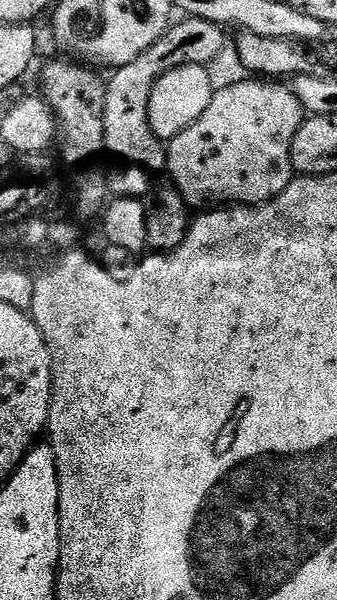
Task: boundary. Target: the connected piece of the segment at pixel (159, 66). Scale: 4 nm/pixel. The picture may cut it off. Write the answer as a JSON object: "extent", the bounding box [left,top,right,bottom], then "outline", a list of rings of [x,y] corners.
{"extent":[104,18,225,198],"outline":[[[184,18],[181,24],[173,23],[165,32],[162,38],[158,38],[158,42],[154,42],[154,46],[150,46],[150,50],[146,50],[142,54],[138,54],[138,58],[134,58],[134,62],[126,62],[126,66],[115,69],[107,77],[106,83],[108,89],[106,90],[106,102],[104,103],[104,152],[106,156],[112,159],[112,173],[107,173],[106,183],[110,189],[113,197],[119,198],[122,196],[135,196],[137,198],[144,198],[153,191],[154,183],[152,179],[155,178],[156,172],[163,173],[166,168],[166,148],[165,145],[156,137],[154,130],[150,130],[150,118],[148,117],[148,103],[150,102],[150,90],[154,90],[154,82],[158,82],[158,78],[162,78],[162,74],[166,74],[170,70],[174,70],[183,64],[202,64],[205,66],[211,65],[211,60],[216,60],[224,52],[224,32],[225,29],[221,25],[215,24],[212,20],[197,20],[195,18]]]}

